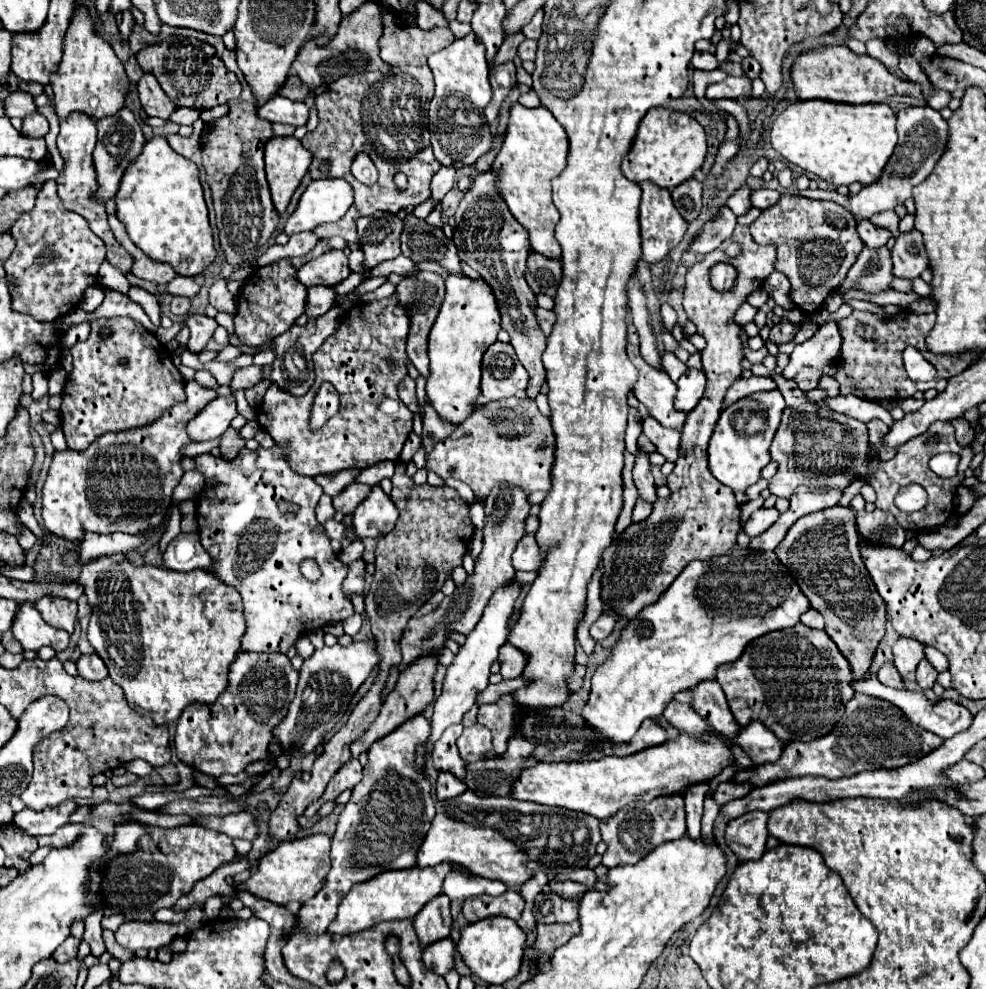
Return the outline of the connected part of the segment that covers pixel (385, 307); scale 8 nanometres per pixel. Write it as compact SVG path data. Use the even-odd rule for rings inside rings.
M396 295L386 297L376 303L366 303L366 305L354 305L352 309L346 311L340 327L326 339L326 343L320 347L320 351L314 353L314 371L316 371L316 383L312 385L312 391L308 391L304 397L292 397L284 395L278 387L270 387L264 395L264 401L258 409L258 421L262 429L266 429L276 445L286 447L288 451L288 463L294 467L292 471L316 477L324 473L338 473L344 469L366 469L370 465L376 465L380 461L398 461L400 451L408 435L412 433L412 413L408 407L400 401L396 395L398 383L408 375L408 355L406 355L406 335L410 329L410 317L408 309L396 299ZM388 359L394 359L394 365L388 365ZM322 383L334 385L334 389L340 395L340 411L326 423L324 427L312 431L308 421L310 421L310 411L314 397L320 389Z

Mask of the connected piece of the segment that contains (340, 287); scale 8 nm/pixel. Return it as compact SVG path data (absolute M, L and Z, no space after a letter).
M352 272L348 279L331 288L334 289L334 292L339 296L346 295L350 293L355 287L357 287L362 282L362 280L362 275Z

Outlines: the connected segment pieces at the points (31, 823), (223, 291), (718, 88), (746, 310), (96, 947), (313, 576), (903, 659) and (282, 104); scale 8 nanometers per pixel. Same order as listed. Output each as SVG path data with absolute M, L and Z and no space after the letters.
M72 799L60 803L56 809L48 807L44 811L32 811L24 809L14 815L16 827L22 827L30 835L52 835L58 827L68 823L68 817L76 809L76 803Z
M220 279L218 283L214 283L214 285L210 287L210 303L214 305L216 311L230 313L232 317L236 315L236 297L228 291L224 279Z
M726 77L724 83L714 83L706 89L706 99L748 99L752 81L744 77Z
M745 302L737 310L734 321L737 324L739 323L741 326L744 326L754 320L756 313L757 309L752 307L749 303Z
M94 911L84 921L84 925L86 925L84 941L92 947L92 955L94 957L100 957L102 953L106 953L106 947L104 947L104 941L102 941L102 925L100 925L100 921L102 921L102 913L100 911Z
M306 559L300 564L301 573L310 581L317 581L322 573L316 562L312 559Z
M900 637L894 643L894 665L898 669L898 673L904 677L912 671L916 671L918 663L924 659L924 645L918 643L916 639L908 639L908 637Z
M276 95L276 99L270 99L268 105L260 107L258 117L264 117L272 123L284 123L284 125L306 125L310 115L310 109L306 103L292 103L280 95Z

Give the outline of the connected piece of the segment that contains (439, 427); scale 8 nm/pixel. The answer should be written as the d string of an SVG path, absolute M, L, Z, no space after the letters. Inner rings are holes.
M428 399L424 401L424 417L422 417L422 421L424 421L422 447L424 447L424 451L426 451L428 455L432 453L434 445L436 445L438 441L446 439L446 437L458 427L458 425L452 425L452 423L448 423L448 421L440 419L440 415L434 411L434 407L430 405Z

